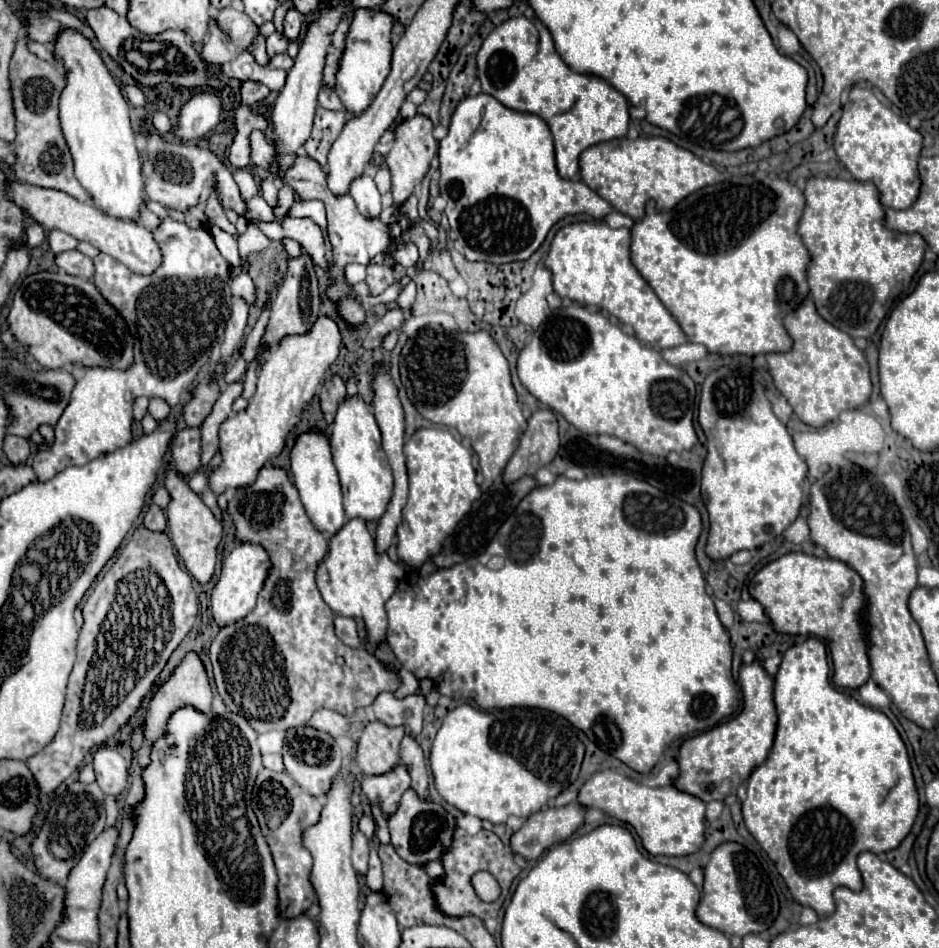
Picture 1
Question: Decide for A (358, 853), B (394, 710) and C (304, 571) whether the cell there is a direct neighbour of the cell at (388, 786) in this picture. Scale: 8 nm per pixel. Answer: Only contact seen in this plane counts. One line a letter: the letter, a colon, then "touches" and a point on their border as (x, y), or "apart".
A: apart
B: apart
C: apart

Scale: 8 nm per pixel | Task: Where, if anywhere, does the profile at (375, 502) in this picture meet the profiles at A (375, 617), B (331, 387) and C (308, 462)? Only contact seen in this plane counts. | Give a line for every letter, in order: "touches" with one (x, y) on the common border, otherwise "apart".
A: touches (357, 518)
B: touches (337, 410)
C: touches (338, 477)

